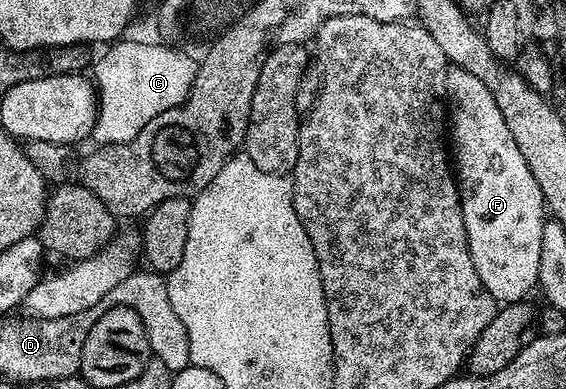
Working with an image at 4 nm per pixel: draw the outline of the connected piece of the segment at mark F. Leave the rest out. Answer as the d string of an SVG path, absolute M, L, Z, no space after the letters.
M448 67L447 99L449 144L453 149L453 168L457 173L469 254L491 297L497 302L512 304L515 300L530 297L531 290L534 291L539 281L541 230L545 219L541 186L537 186L533 170L529 170L521 150L517 150L517 142L513 142L513 134L509 134L509 126L505 126L505 118L501 118L501 110L497 110L497 102L493 102L493 94L489 94L489 86L485 86L481 78L475 78L469 70Z

